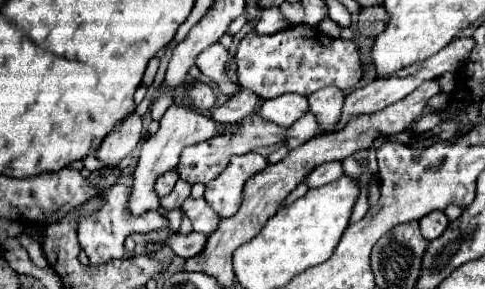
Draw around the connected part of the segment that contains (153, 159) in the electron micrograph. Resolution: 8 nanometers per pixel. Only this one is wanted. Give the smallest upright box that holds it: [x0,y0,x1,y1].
[129,103,235,215]

